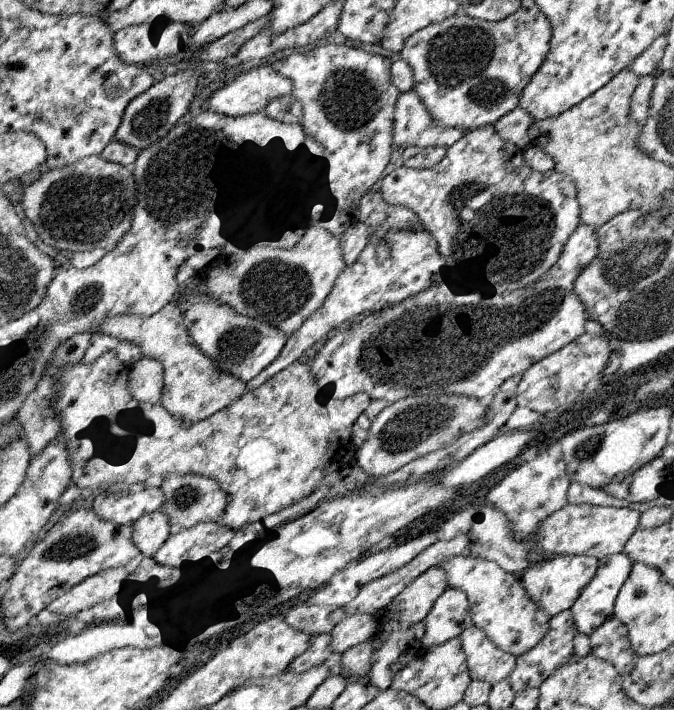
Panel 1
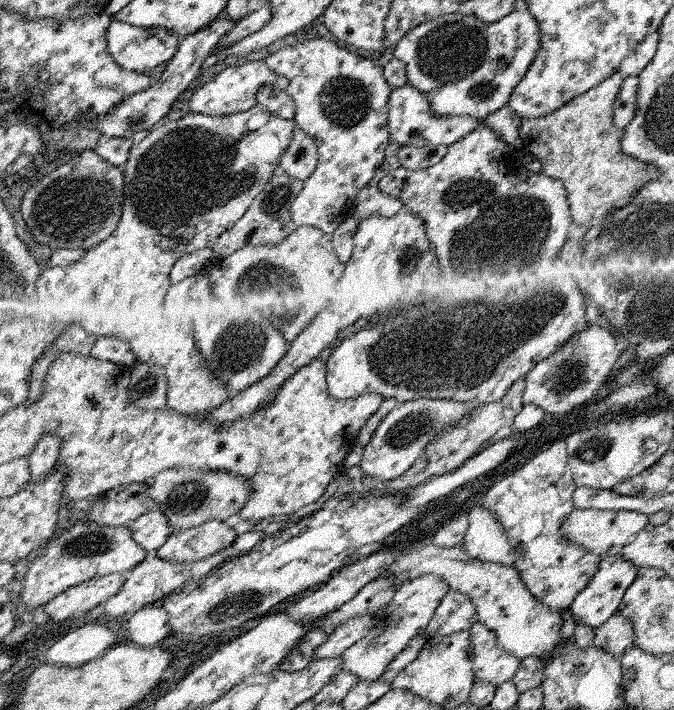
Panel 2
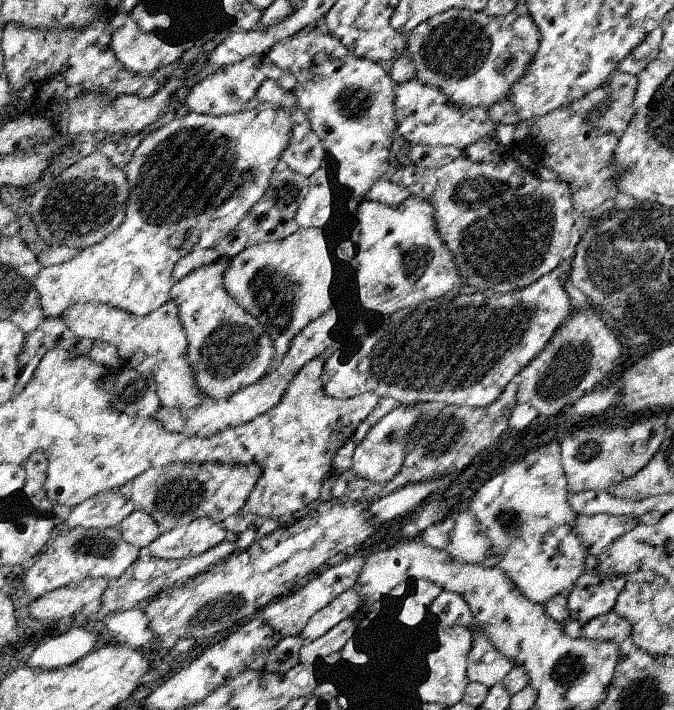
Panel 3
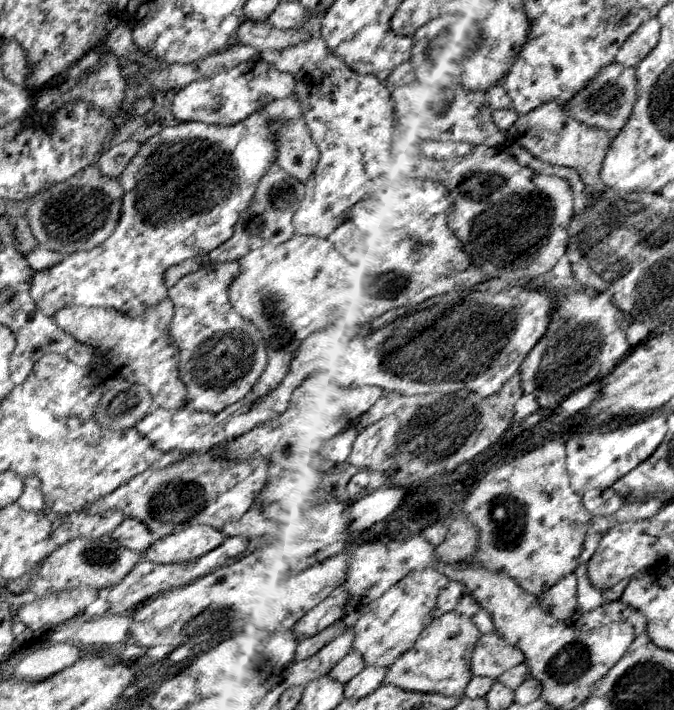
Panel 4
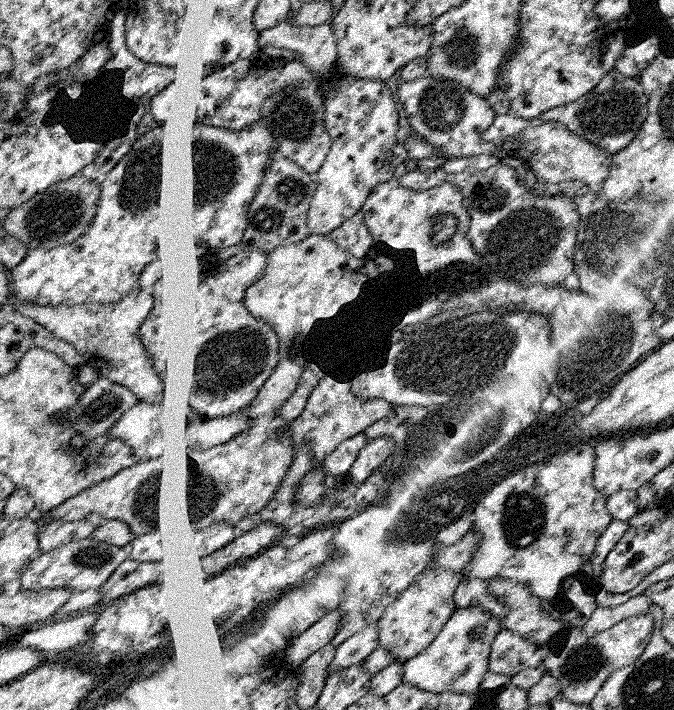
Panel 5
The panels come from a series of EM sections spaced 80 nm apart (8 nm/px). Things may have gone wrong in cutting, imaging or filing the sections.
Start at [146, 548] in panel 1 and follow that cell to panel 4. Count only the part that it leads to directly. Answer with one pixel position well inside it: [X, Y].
[132, 534]

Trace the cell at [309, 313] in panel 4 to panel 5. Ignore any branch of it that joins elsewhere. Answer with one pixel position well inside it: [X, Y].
[312, 289]

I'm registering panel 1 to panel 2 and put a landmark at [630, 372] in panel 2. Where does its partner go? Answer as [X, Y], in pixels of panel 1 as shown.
[623, 372]

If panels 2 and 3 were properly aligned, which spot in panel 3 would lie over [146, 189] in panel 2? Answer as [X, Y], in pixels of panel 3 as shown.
[153, 189]

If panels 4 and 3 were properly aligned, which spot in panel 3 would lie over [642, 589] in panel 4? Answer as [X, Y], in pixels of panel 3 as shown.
[639, 596]

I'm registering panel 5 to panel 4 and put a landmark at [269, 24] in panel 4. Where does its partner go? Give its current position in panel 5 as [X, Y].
[283, 23]

